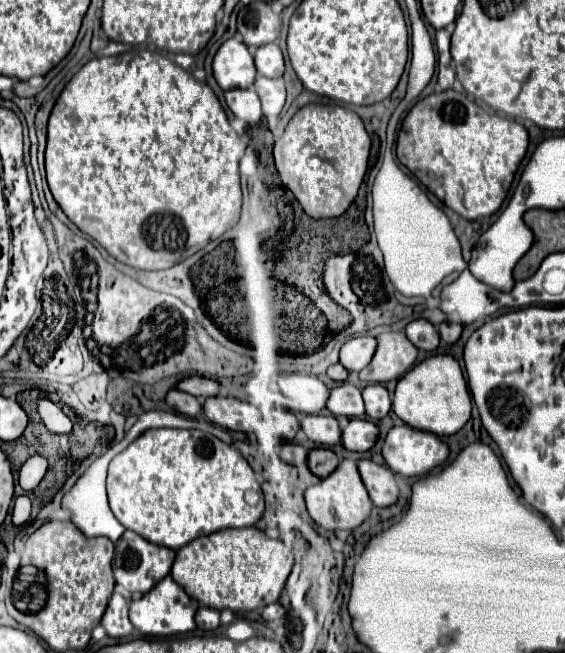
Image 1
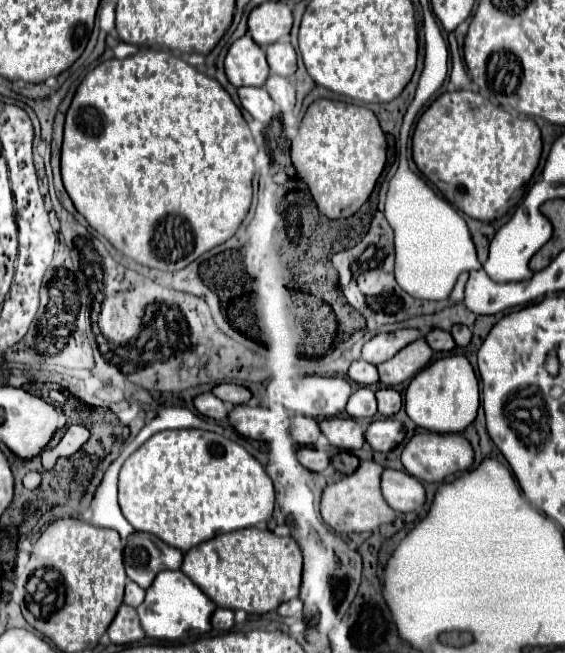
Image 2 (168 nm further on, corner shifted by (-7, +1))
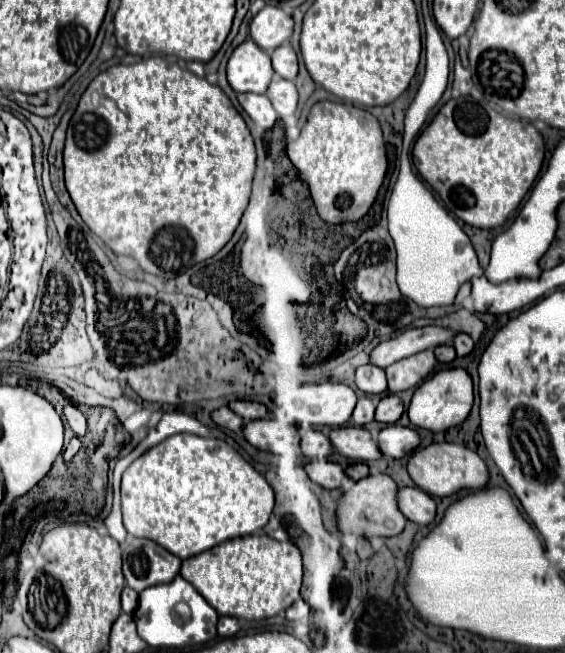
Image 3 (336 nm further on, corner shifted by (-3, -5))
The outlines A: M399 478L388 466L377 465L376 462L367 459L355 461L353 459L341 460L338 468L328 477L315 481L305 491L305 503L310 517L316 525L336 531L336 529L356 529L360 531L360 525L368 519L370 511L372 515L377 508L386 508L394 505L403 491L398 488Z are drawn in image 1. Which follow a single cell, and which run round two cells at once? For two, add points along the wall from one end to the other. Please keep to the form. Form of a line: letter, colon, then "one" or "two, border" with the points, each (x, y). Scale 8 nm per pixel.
A: two, border (357, 461), (357, 471), (374, 509)

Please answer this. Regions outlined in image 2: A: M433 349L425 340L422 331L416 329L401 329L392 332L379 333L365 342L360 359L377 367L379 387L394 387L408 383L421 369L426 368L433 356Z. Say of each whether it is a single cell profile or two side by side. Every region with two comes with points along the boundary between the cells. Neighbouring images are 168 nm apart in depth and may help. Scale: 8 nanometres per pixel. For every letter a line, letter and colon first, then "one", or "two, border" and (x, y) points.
A: two, border (422, 335), (407, 343), (388, 359), (381, 361), (376, 366)

